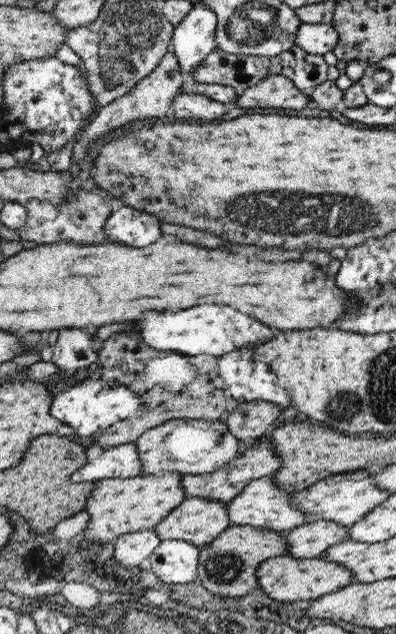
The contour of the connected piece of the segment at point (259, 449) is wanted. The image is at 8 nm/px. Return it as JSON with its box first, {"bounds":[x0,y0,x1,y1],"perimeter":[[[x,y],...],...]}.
{"bounds":[181,441,281,503],"perimeter":[[[261,441],[212,473],[181,475],[181,487],[187,497],[227,503],[231,498],[235,498],[249,482],[270,476],[279,466],[281,466],[281,457],[277,457],[277,453],[271,449],[271,445],[267,441]]]}

